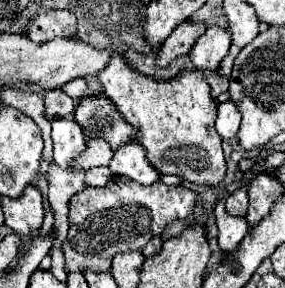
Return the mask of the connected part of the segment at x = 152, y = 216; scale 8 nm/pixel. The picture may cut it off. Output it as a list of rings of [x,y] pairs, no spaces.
[[[113,176],[101,188],[87,188],[69,202],[69,234],[63,242],[67,272],[111,272],[111,260],[117,252],[141,250],[151,238],[161,236],[167,226],[185,220],[195,212],[199,194],[185,186],[167,186],[161,180],[143,186],[131,178]]]

